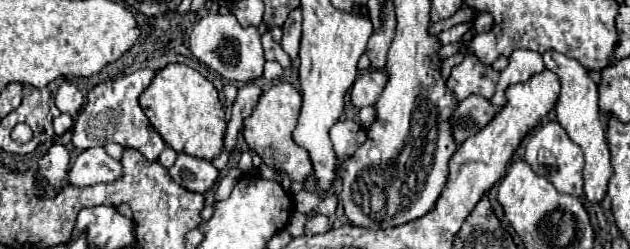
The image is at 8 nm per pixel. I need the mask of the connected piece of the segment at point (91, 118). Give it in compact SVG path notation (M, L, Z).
M144 68L144 70L136 70L132 74L126 74L126 76L106 80L106 82L98 84L96 88L92 88L88 92L86 106L78 114L78 118L74 122L74 128L72 128L74 148L88 150L88 148L104 146L106 142L116 142L124 148L136 148L150 162L158 160L158 156L166 148L166 144L160 138L160 134L152 128L152 124L148 122L148 118L144 116L144 112L138 104L140 94L144 92L146 84L150 84L154 74L156 74L154 70Z

